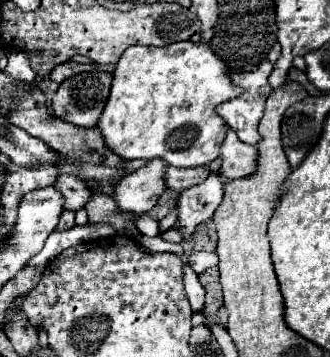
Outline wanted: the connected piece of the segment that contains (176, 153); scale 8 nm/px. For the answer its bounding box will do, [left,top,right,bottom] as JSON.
[97,43,241,169]

